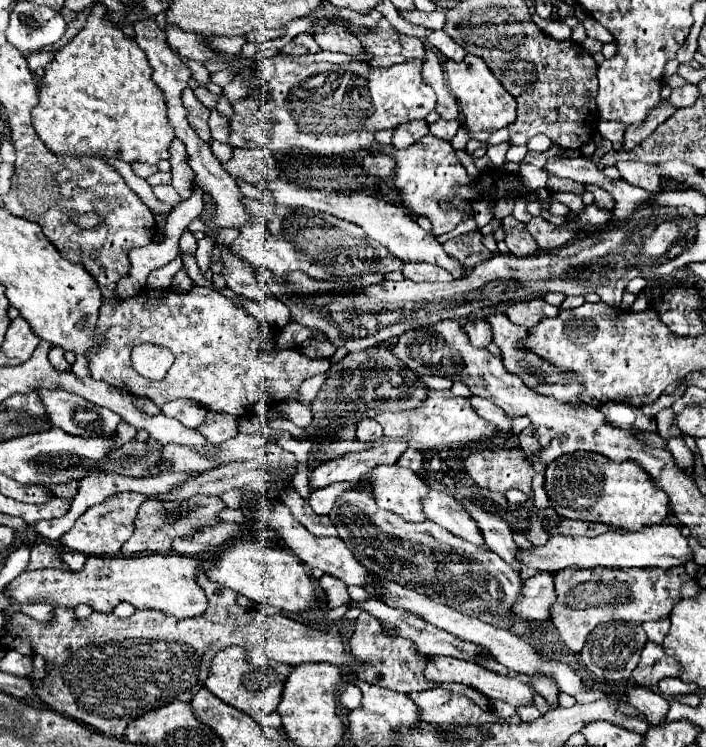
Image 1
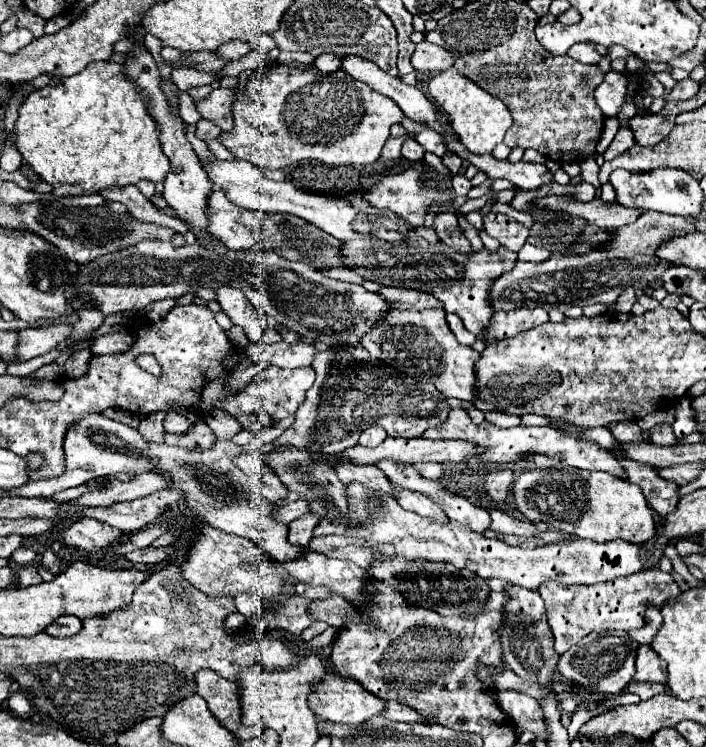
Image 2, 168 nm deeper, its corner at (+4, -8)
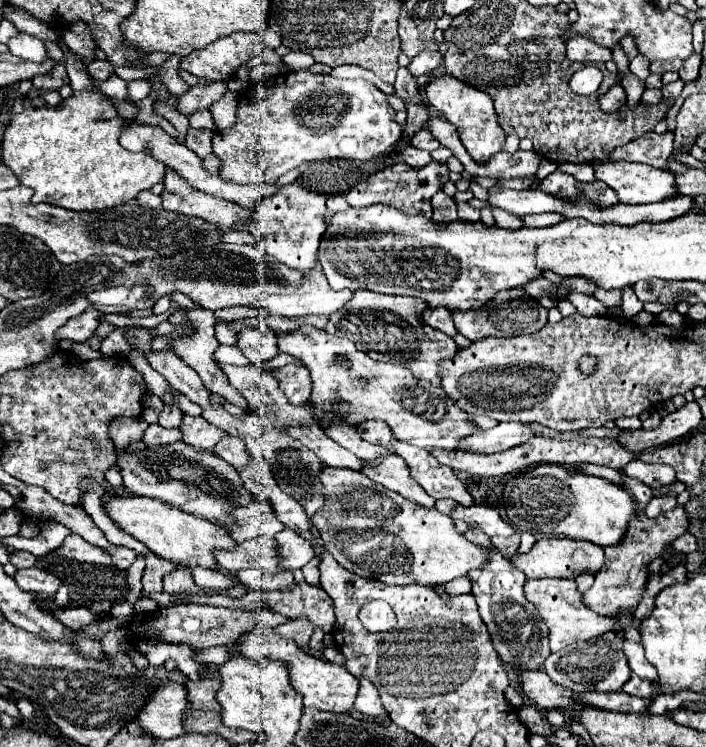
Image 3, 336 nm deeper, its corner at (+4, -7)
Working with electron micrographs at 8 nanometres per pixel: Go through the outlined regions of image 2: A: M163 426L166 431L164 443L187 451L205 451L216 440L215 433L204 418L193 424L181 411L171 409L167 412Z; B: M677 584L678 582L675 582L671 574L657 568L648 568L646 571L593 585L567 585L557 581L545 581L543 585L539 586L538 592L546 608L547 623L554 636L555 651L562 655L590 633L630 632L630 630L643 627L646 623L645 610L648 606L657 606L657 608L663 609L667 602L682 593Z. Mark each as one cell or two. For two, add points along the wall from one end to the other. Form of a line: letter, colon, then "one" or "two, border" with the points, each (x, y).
A: two, border (194, 425), (184, 433), (166, 433)
B: one

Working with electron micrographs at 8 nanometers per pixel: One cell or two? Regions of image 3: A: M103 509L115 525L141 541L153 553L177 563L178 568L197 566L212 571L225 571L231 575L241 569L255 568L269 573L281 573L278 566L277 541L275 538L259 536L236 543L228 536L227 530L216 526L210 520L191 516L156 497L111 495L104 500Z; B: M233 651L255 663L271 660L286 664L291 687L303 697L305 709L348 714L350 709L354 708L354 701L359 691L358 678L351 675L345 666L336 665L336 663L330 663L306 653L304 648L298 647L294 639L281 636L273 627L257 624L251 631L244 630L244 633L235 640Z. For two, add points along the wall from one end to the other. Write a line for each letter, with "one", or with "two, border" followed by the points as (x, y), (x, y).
A: two, border (236, 543), (232, 548), (216, 548), (213, 551), (214, 560), (218, 568)
B: one

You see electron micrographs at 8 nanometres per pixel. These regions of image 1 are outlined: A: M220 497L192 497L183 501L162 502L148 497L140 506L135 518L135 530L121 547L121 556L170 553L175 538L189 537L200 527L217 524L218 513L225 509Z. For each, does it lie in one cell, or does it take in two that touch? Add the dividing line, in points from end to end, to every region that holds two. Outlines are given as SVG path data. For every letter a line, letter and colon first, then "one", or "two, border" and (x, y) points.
A: one

